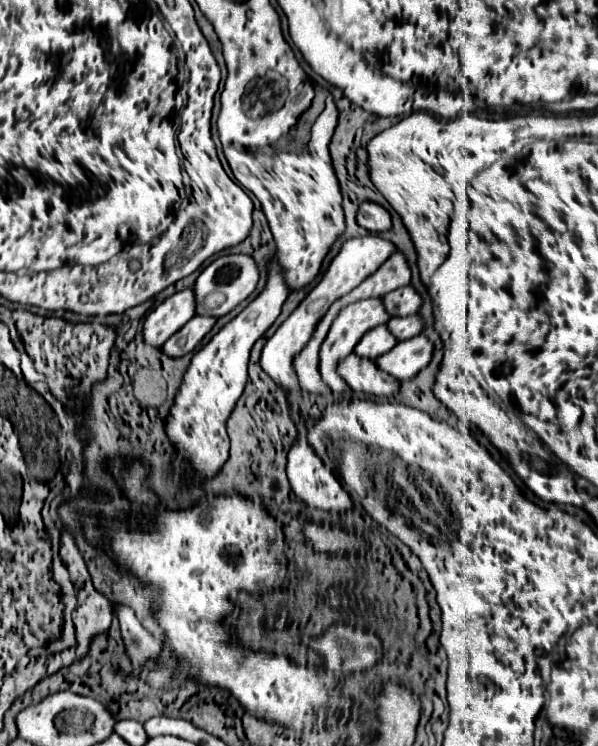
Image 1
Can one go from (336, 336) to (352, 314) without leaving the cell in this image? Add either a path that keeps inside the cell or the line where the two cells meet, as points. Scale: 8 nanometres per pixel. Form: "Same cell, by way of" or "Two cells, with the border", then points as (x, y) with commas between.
Same cell, by way of (341, 324)

